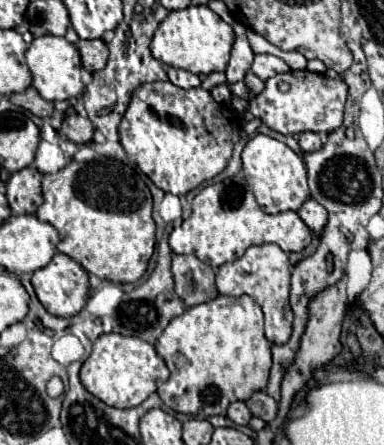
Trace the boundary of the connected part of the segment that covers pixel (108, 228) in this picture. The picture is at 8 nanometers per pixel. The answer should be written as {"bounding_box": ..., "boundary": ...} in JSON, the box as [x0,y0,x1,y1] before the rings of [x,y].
{"bounding_box":[37,157,155,283],"boundary":[[[105,157],[89,163],[71,161],[63,171],[43,175],[43,203],[37,207],[37,217],[59,231],[61,241],[57,249],[75,259],[87,273],[113,283],[135,283],[145,275],[155,249],[155,221],[151,209],[151,193],[141,175],[125,163]]]}

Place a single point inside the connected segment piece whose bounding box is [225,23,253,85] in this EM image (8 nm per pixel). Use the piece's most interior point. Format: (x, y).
(241, 55)

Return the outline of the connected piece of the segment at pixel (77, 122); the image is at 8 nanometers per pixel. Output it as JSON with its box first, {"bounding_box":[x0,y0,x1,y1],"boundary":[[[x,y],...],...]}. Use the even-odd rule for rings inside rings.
{"bounding_box":[61,113,95,145],"boundary":[[[73,113],[73,115],[69,115],[69,117],[63,119],[61,133],[63,133],[69,141],[73,141],[73,143],[77,143],[77,145],[89,143],[89,141],[93,139],[93,131],[95,131],[95,129],[93,129],[91,121],[85,119],[85,117],[81,117],[81,115],[77,115],[77,113]]]}

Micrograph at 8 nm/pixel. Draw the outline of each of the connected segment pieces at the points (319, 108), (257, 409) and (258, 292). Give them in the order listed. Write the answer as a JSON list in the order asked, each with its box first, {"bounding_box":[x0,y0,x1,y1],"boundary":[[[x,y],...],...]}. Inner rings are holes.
[{"bounding_box":[249,71,347,135],"boundary":[[[287,71],[279,73],[265,81],[265,91],[259,93],[253,101],[249,111],[261,119],[269,129],[283,133],[283,135],[299,135],[303,131],[315,133],[331,133],[343,123],[343,107],[347,101],[347,85],[337,77],[329,79],[327,75],[303,71]],[[279,81],[289,83],[289,91],[283,93],[277,89]]]},{"bounding_box":[247,391,277,423],"boundary":[[[265,391],[251,395],[251,399],[247,401],[247,407],[255,417],[261,417],[265,423],[271,423],[277,417],[277,401]]]},{"bounding_box":[217,243,293,345],"boundary":[[[267,243],[249,247],[241,259],[221,265],[217,271],[217,289],[221,295],[241,297],[243,293],[247,293],[255,303],[261,305],[265,313],[265,337],[275,345],[287,343],[293,329],[293,311],[289,305],[289,287],[291,287],[289,267],[291,265],[287,253],[283,253],[273,243]]]}]

